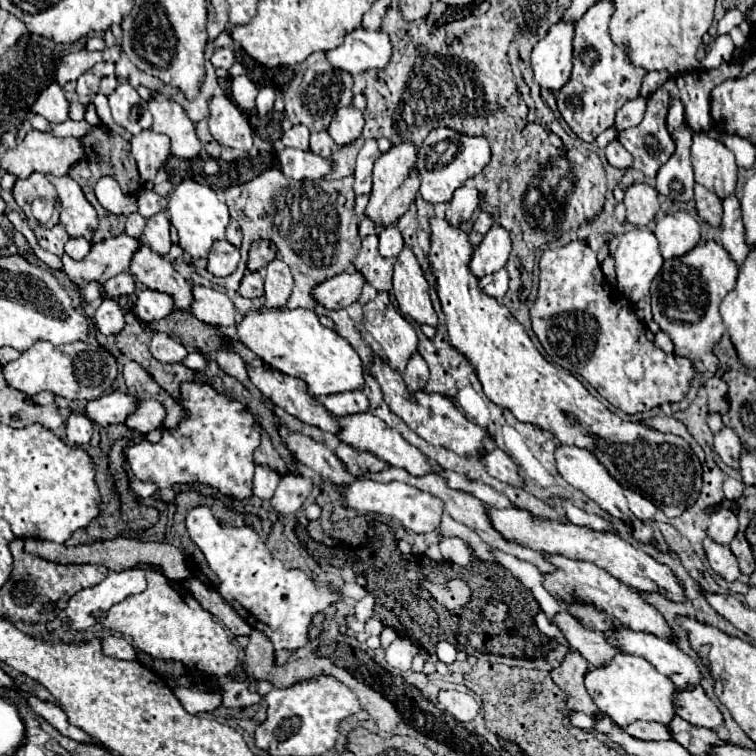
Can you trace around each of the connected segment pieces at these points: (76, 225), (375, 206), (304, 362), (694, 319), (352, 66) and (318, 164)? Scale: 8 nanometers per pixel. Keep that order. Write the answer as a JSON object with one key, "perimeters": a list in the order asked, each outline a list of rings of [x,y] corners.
{"perimeters":[[[[49,176],[51,184],[57,188],[59,204],[61,204],[61,224],[71,238],[85,238],[91,242],[97,230],[97,214],[95,208],[87,202],[81,186],[69,178]]],[[[407,142],[393,146],[389,152],[381,154],[379,160],[375,162],[373,190],[369,196],[369,204],[365,208],[365,216],[371,218],[375,224],[391,226],[409,210],[409,204],[415,200],[419,190],[419,174],[415,170],[415,158],[417,158],[417,150],[415,146],[411,146],[411,142]]],[[[259,308],[243,316],[237,326],[237,340],[253,350],[267,366],[303,380],[311,396],[329,396],[363,386],[363,364],[357,352],[335,330],[323,328],[313,310]]],[[[709,240],[695,246],[685,256],[665,260],[651,284],[653,320],[665,334],[671,336],[675,346],[673,352],[689,360],[699,360],[711,373],[716,373],[720,367],[719,358],[713,354],[713,348],[725,332],[719,304],[735,288],[735,282],[737,264],[731,262],[723,246]]],[[[357,28],[345,36],[345,42],[325,52],[331,66],[349,74],[359,74],[369,68],[385,68],[391,58],[391,44],[381,30],[369,32]]],[[[283,148],[275,152],[275,158],[279,162],[279,170],[293,180],[323,178],[331,170],[331,158],[321,158],[309,150],[303,152],[295,148]]]]}

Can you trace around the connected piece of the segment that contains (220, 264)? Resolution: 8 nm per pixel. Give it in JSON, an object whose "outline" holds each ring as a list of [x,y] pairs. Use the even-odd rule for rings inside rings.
{"outline":[[[227,240],[215,242],[215,246],[211,248],[211,252],[207,256],[207,270],[213,276],[229,276],[235,272],[239,260],[241,260],[241,256],[235,246],[231,246]]]}

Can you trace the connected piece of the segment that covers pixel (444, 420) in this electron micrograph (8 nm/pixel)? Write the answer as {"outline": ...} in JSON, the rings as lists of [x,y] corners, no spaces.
{"outline":[[[375,356],[373,362],[371,362],[371,376],[379,382],[381,390],[383,390],[383,398],[387,402],[387,406],[391,408],[391,412],[395,412],[399,418],[403,418],[403,422],[413,430],[417,432],[423,440],[427,440],[429,444],[433,446],[443,446],[443,448],[449,448],[453,450],[455,454],[459,456],[465,456],[465,454],[473,454],[473,456],[479,456],[483,452],[483,446],[481,446],[481,440],[487,436],[485,428],[481,428],[479,424],[467,420],[463,416],[463,412],[447,398],[447,396],[441,396],[441,394],[427,394],[423,390],[415,392],[415,394],[409,394],[409,390],[405,388],[405,382],[401,378],[401,374],[397,370],[393,370],[383,358]]]}

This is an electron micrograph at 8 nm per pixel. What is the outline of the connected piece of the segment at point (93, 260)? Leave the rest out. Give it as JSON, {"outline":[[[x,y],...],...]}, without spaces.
{"outline":[[[126,233],[95,242],[83,260],[73,260],[63,254],[63,272],[75,286],[85,286],[91,280],[105,284],[115,274],[129,270],[129,260],[139,246],[141,242]]]}

